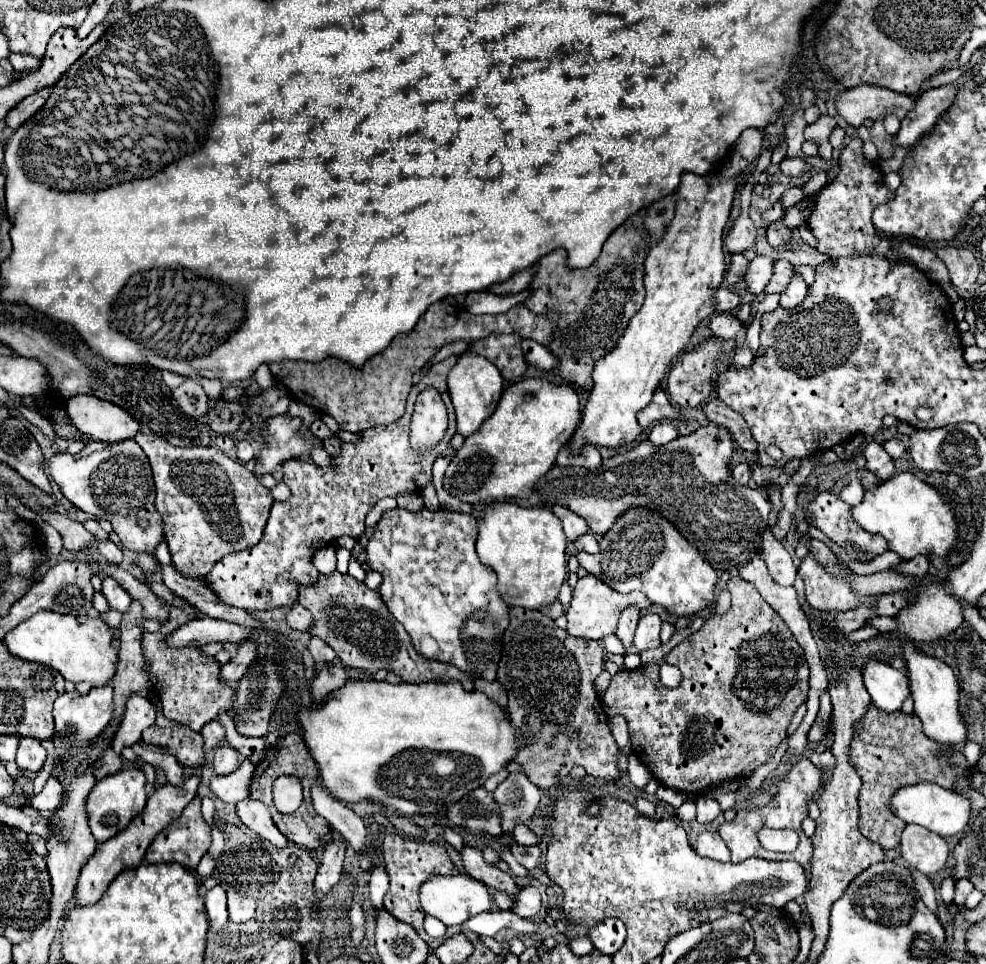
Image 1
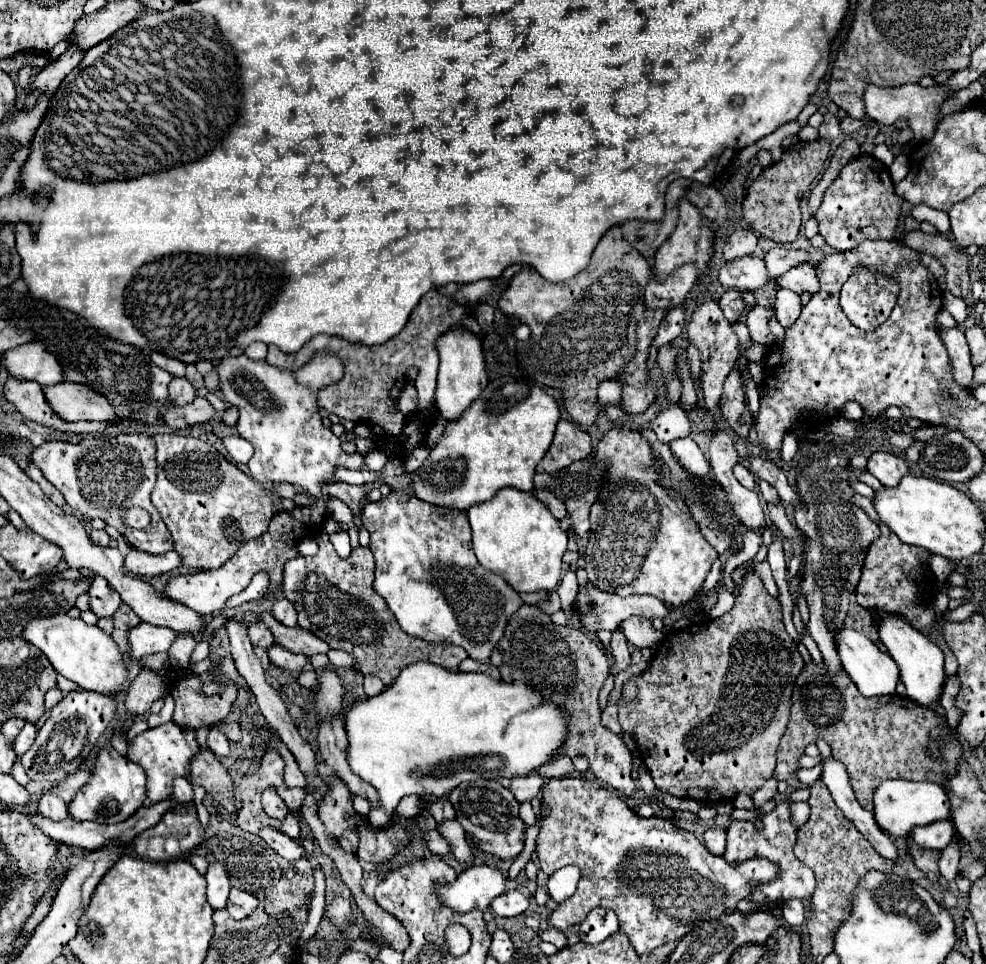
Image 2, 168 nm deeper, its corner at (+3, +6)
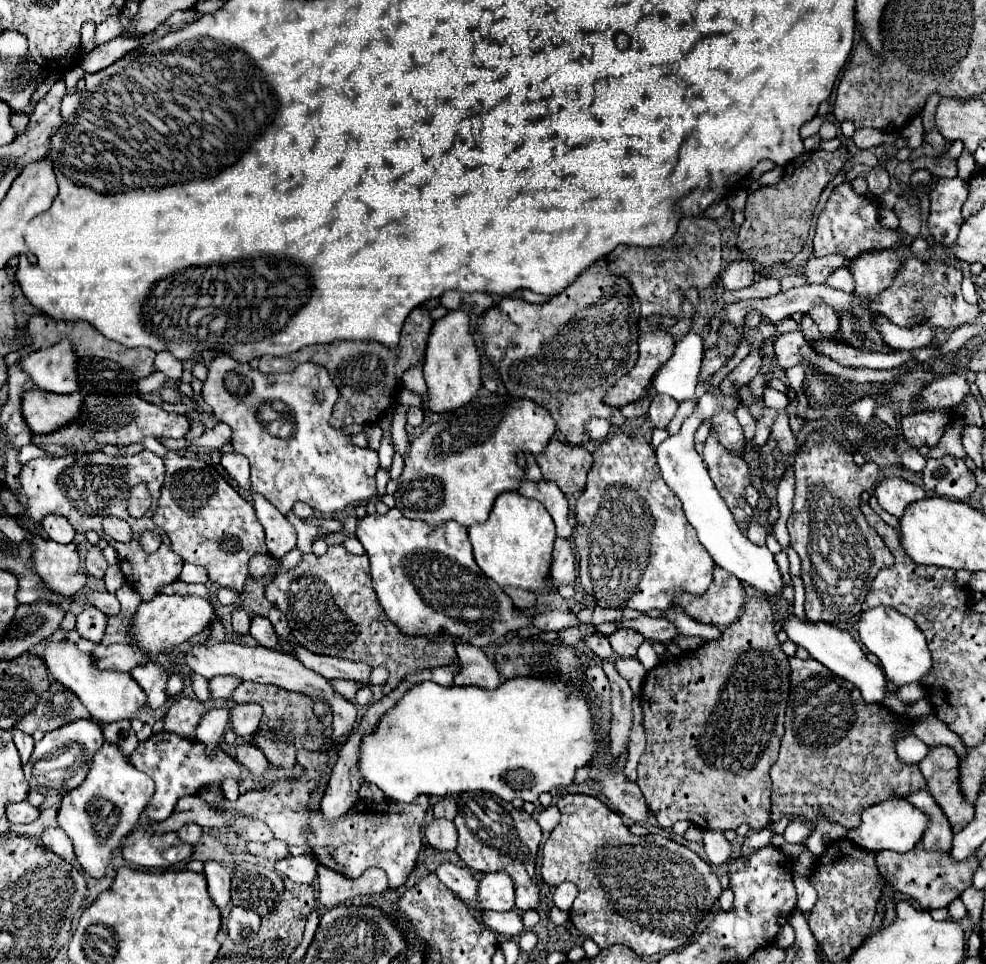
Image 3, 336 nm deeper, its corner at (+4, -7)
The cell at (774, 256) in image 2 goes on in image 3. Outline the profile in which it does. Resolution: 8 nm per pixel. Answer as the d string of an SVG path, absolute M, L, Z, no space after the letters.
M826 255L822 259L810 257L806 261L806 265L802 267L802 275L806 277L806 283L824 283L826 277L834 269L844 265L844 261L846 261L846 257L842 257L842 255Z

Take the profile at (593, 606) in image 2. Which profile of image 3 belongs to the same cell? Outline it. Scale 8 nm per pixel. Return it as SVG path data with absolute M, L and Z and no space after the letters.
M642 615L642 617L638 617L638 619L624 619L624 617L622 617L622 619L614 621L614 623L616 623L620 629L622 629L622 627L630 627L630 629L642 633L648 641L668 643L668 641L672 641L672 639L678 635L674 623L668 621L666 617L650 617L650 615Z

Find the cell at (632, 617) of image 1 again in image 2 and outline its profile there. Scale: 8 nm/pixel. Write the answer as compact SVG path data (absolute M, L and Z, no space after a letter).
M619 630L613 632L611 638L611 656L615 662L615 668L611 668L611 674L619 674L623 670L627 670L631 666L631 654L629 654L629 644L625 640L625 636L621 636Z

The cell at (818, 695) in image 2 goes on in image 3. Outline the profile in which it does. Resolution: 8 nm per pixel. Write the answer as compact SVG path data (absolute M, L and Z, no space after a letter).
M790 657L790 667L792 667L792 675L790 675L790 701L788 701L788 711L786 711L786 733L782 737L782 747L780 747L780 757L778 761L772 765L770 769L770 777L772 777L772 817L778 819L778 813L780 815L790 815L790 817L798 817L798 819L804 819L804 821L814 821L816 823L816 807L820 811L826 813L826 817L830 821L836 821L848 829L854 829L856 825L860 825L860 813L868 807L872 807L874 803L882 803L886 799L894 799L894 797L908 797L910 793L914 791L920 791L926 787L926 781L920 773L920 769L916 765L904 765L898 757L896 757L896 741L898 739L904 739L912 733L912 725L906 723L902 717L896 717L892 715L892 711L880 703L866 703L860 695L860 691L850 685L848 681L844 681L842 677L834 675L832 671L828 671L822 663L818 663L816 659L798 659L798 657Z

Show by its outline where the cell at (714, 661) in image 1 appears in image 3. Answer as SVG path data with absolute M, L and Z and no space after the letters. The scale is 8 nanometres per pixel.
M760 595L760 597L746 599L740 617L730 627L726 627L718 639L706 641L698 649L694 649L682 657L662 659L656 667L647 672L640 698L648 745L646 745L646 751L642 753L640 763L638 763L638 781L636 783L642 791L642 795L646 797L646 803L650 807L650 811L654 813L660 827L664 827L664 829L672 827L678 819L686 819L700 829L718 829L718 831L736 829L740 823L748 823L752 829L762 829L768 825L768 821L770 821L770 793L772 793L768 773L778 757L780 741L784 735L784 711L786 711L786 703L788 703L790 671L792 669L788 665L788 657L782 651L782 645L774 635L774 609L772 609L770 601L764 595Z

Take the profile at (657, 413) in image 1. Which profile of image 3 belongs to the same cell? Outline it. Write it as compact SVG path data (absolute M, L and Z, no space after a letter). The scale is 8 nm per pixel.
M604 259L596 261L592 267L588 267L568 289L564 289L560 295L552 297L550 301L546 303L528 303L524 299L518 299L518 297L504 297L498 305L494 305L492 309L488 309L484 313L484 317L478 321L478 327L484 335L484 345L486 345L486 355L488 359L500 369L502 373L502 381L506 385L506 389L510 391L512 397L528 397L532 401L536 401L538 405L542 405L544 409L550 411L550 415L554 417L558 429L562 431L562 435L566 437L568 443L572 445L584 445L590 441L590 437L586 435L584 431L584 421L592 419L592 417L602 417L602 419L608 419L612 425L624 425L626 423L626 417L620 413L620 407L612 407L604 401L604 395L608 393L608 389L620 379L624 377L624 373L628 373L634 363L638 361L638 321L640 321L640 303L638 303L638 297L632 293L630 289L630 281L624 279L624 275L614 275L610 269L608 269L608 263Z

